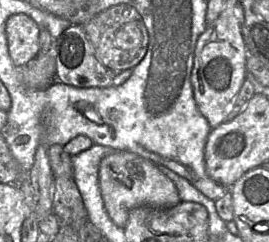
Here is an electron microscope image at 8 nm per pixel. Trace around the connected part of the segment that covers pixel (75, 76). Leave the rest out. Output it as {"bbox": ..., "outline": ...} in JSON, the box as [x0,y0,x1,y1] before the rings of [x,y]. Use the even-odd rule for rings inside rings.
{"bbox":[55,25,114,88],"outline":[[[71,25],[55,40],[56,79],[77,88],[112,86],[114,72],[95,57],[82,25]]]}

